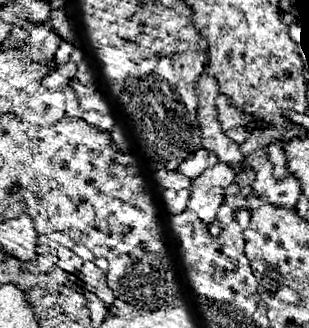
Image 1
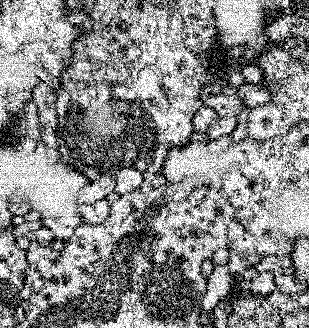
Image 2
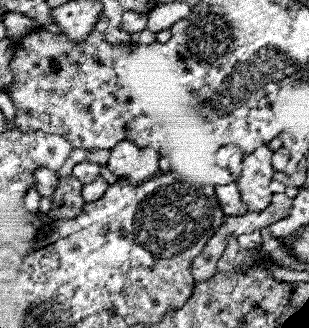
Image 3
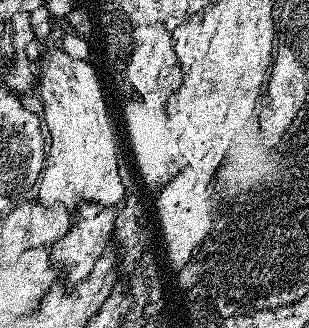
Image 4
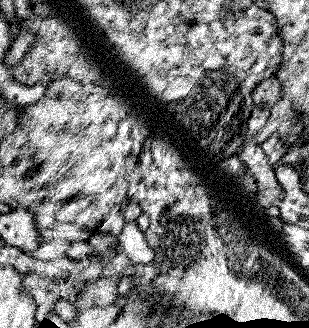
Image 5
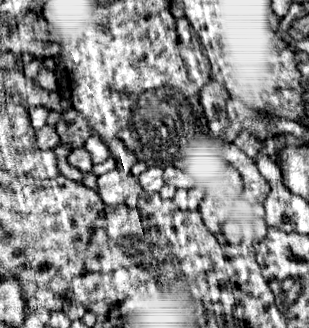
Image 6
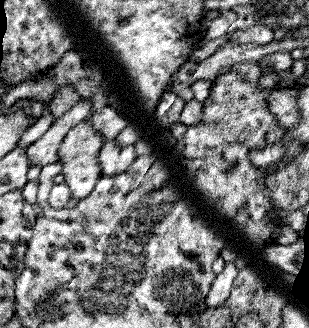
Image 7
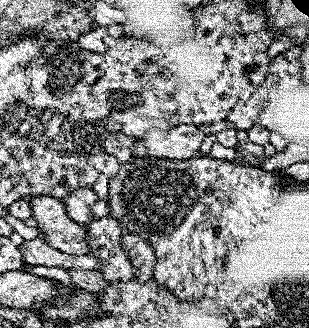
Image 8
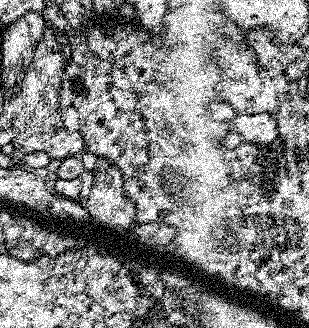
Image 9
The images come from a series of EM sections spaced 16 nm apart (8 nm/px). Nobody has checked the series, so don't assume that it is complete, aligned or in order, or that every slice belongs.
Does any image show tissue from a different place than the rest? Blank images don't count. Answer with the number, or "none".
4

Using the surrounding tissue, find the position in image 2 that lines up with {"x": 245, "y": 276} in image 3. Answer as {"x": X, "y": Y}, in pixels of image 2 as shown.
{"x": 6, "y": 110}

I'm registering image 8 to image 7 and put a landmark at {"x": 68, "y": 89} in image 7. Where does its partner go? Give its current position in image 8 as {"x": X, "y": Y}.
{"x": 100, "y": 285}

